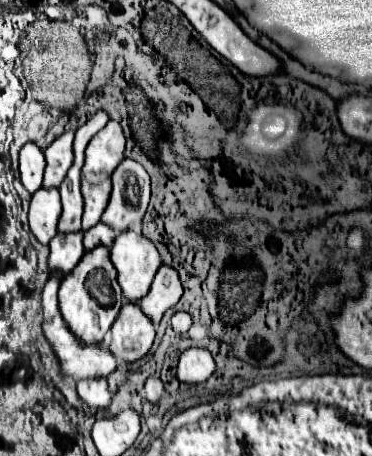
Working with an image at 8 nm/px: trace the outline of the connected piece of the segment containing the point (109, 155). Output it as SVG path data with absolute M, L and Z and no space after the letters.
M111 120L95 138L89 142L85 150L85 166L81 172L81 192L85 198L85 212L83 212L83 230L89 230L101 220L101 214L107 206L109 192L111 192L111 172L117 168L117 164L125 158L125 134L119 122Z

